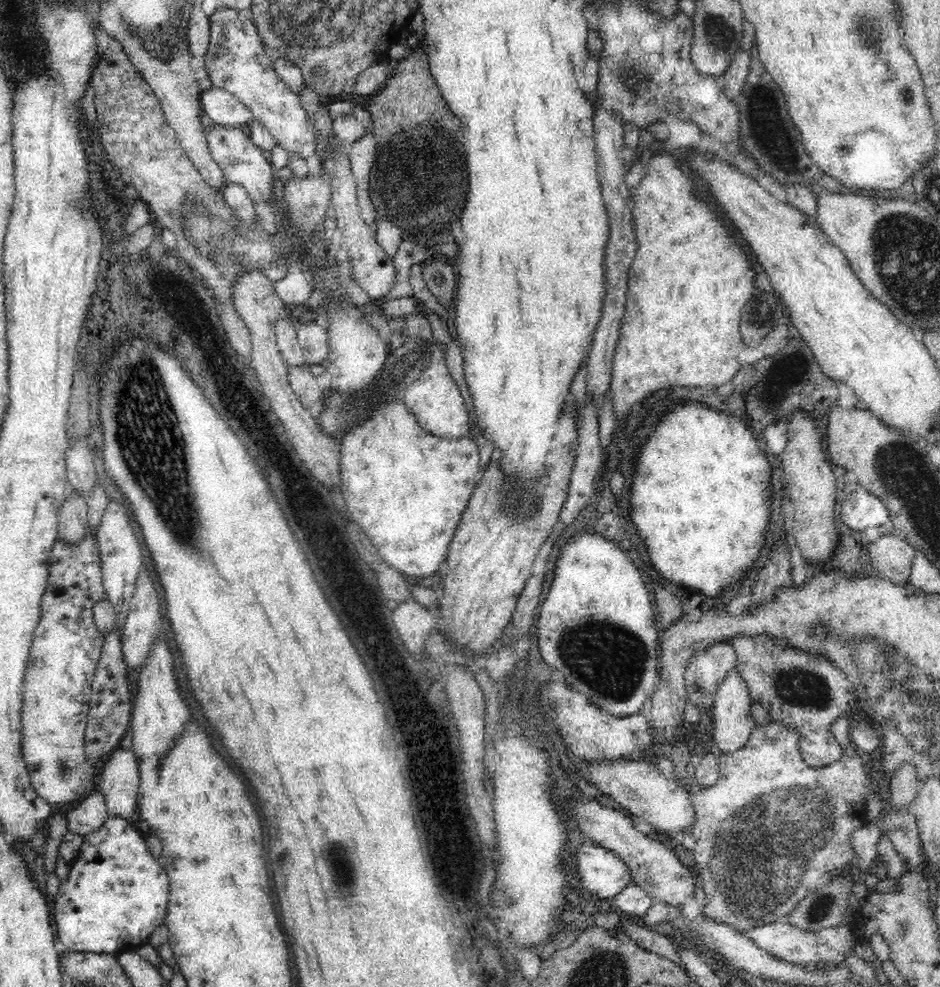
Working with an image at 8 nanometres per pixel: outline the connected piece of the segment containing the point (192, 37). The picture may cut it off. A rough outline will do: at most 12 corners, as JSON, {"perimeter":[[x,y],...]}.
{"perimeter":[[194,3],[187,33],[192,62],[210,42],[210,17]]}

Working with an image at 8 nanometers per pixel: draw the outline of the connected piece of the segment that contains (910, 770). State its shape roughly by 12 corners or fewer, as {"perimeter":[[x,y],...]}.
{"perimeter":[[902,762],[890,780],[890,809],[908,808],[918,788],[916,767]]}

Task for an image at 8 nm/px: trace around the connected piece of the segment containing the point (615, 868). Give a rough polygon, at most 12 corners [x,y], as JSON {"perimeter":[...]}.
{"perimeter":[[584,841],[579,883],[589,898],[610,898],[633,882],[626,861]]}

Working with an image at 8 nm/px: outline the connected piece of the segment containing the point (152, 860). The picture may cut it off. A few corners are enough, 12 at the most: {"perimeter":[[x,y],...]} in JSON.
{"perimeter":[[143,826],[92,832],[52,902],[66,950],[135,951],[168,873]]}

